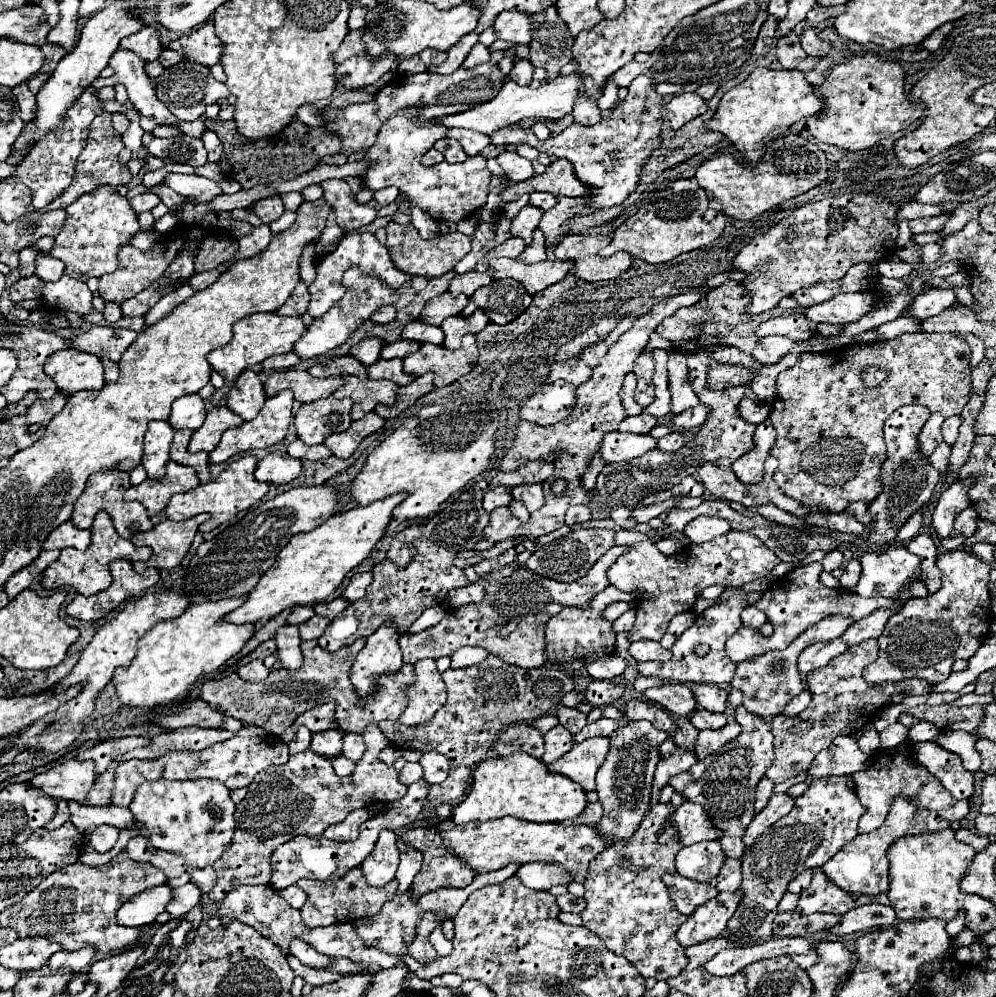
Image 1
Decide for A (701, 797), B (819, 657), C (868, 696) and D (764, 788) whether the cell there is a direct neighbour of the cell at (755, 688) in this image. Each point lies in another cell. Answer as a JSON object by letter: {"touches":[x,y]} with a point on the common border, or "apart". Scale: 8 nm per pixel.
{"A":{"touches":[755,713]},"B":{"touches":[808,646]},"C":{"touches":[804,681]},"D":"apart"}

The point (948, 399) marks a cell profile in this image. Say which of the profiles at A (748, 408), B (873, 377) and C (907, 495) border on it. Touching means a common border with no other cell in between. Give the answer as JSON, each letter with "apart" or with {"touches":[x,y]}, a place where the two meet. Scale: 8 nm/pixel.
{"A":{"touches":[770,411]},"B":{"touches":[876,367]},"C":{"touches":[885,443]}}

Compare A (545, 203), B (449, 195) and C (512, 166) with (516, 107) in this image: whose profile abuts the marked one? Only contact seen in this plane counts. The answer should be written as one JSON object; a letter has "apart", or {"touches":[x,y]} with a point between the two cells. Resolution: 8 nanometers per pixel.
{"A":"apart","B":{"touches":[444,124]},"C":"apart"}

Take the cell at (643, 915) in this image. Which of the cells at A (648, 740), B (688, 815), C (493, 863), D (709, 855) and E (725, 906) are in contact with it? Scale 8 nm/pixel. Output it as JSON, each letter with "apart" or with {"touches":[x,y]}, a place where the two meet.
{"A":{"touches":[636,829]},"B":{"touches":[673,828]},"C":{"touches":[593,858]},"D":{"touches":[675,858]},"E":{"touches":[677,931]}}

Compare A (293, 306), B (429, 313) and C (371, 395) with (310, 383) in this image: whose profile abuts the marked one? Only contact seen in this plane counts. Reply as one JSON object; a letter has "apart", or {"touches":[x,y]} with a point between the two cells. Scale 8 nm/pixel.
{"A":"apart","B":"apart","C":{"touches":[340,386]}}

